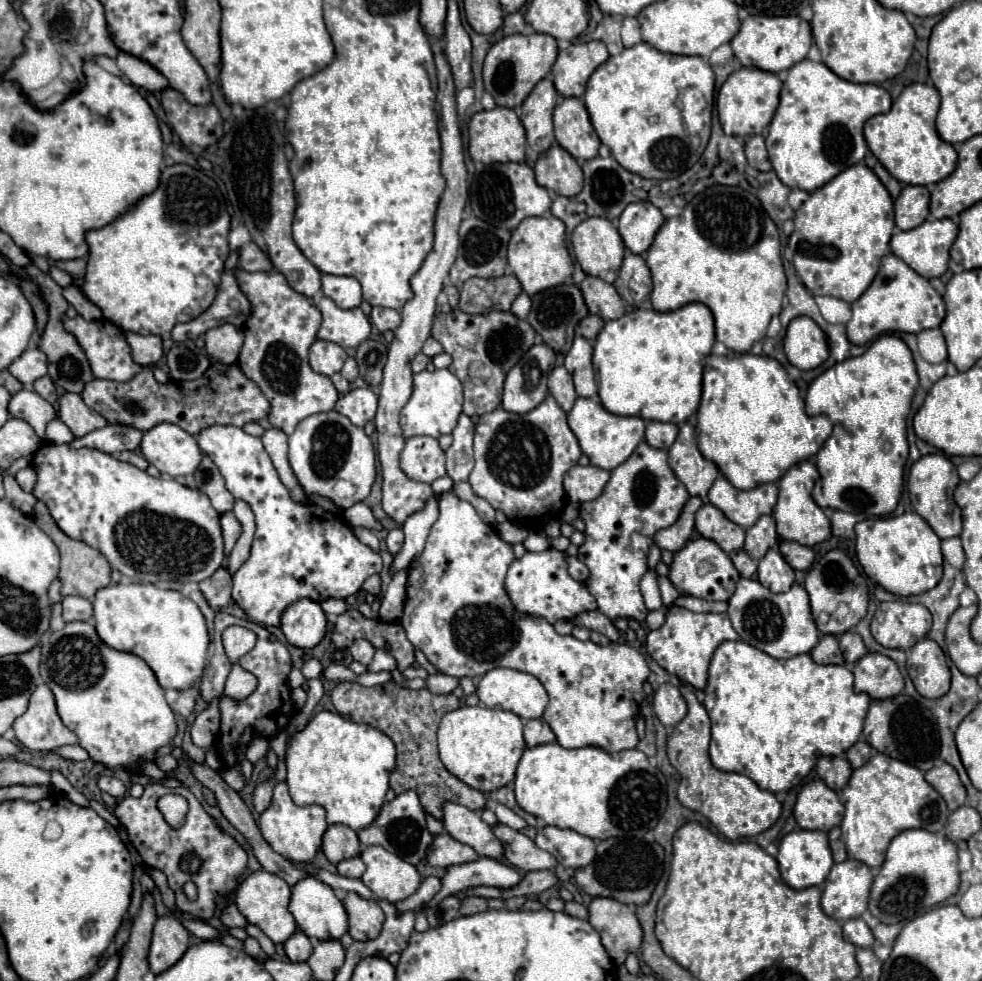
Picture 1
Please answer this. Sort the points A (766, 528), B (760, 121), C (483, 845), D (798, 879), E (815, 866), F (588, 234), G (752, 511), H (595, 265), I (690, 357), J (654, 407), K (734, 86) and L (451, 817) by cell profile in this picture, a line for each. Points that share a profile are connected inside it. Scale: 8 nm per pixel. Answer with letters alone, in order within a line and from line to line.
A
B K
C L
D E
F H
G
I J

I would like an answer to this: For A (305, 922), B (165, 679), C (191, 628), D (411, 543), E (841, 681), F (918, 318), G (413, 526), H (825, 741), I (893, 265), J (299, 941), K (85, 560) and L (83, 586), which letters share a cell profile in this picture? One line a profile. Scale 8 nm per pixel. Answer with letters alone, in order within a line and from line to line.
A
B C
D G
E H
F I
J
K L

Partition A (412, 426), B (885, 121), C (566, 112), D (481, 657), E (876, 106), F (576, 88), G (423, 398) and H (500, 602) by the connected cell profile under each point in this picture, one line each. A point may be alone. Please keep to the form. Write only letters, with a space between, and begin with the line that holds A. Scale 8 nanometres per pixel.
A G
B
C
D H
E
F

